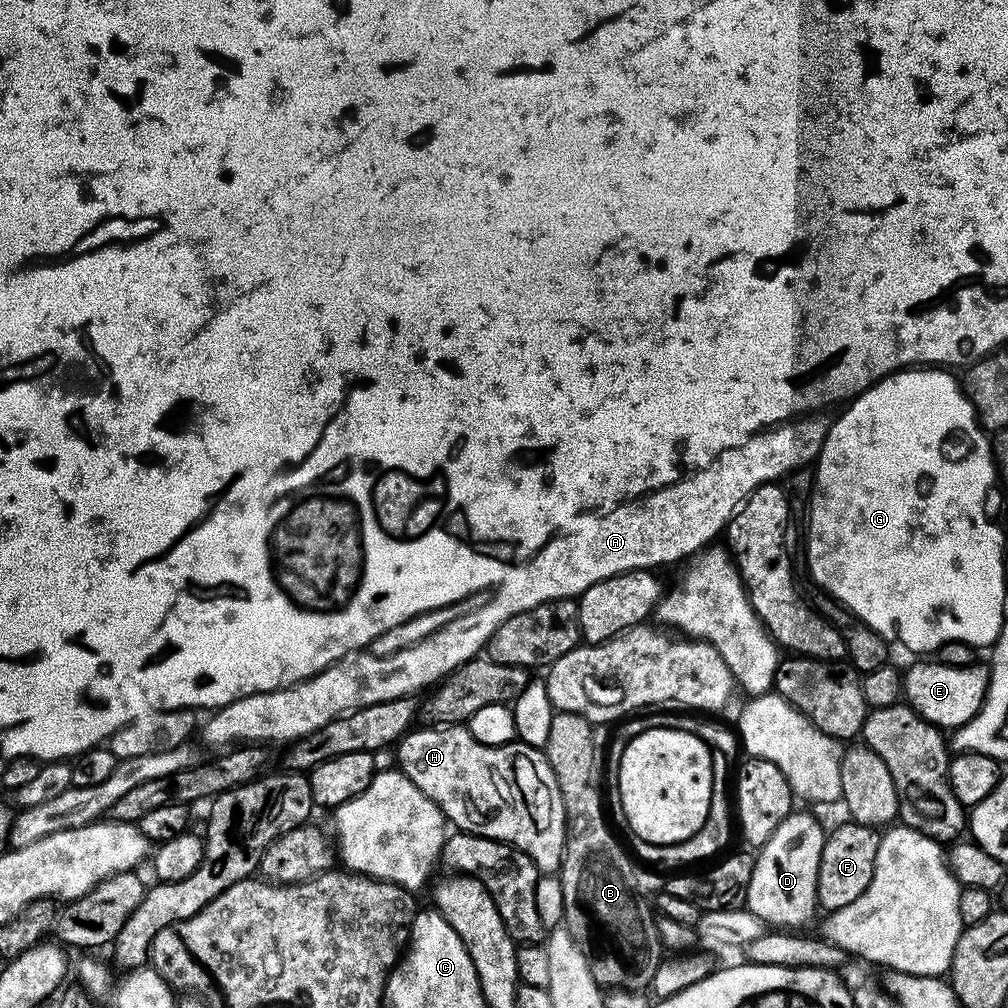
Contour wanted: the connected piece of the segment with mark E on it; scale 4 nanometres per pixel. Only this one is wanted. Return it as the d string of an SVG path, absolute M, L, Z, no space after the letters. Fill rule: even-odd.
M930 662L912 665L902 676L902 690L916 712L944 730L955 730L976 716L988 692L990 670L987 665L944 666Z

